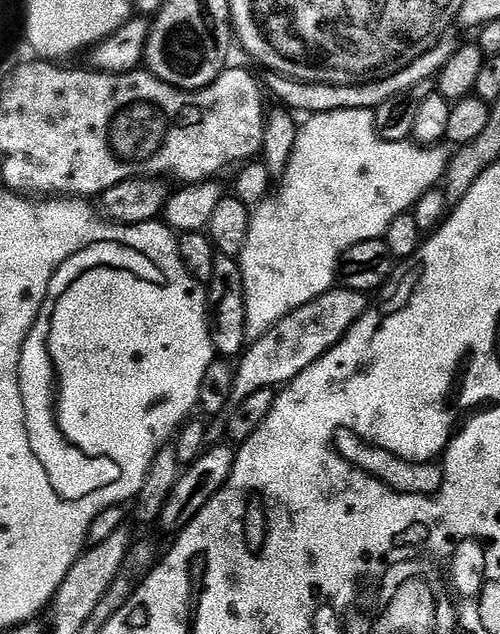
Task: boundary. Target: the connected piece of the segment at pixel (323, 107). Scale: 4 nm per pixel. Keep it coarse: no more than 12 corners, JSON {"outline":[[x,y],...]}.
{"outline":[[437,43],[377,81],[327,85],[279,76],[285,104],[311,115],[376,110],[419,89],[451,59]]}

